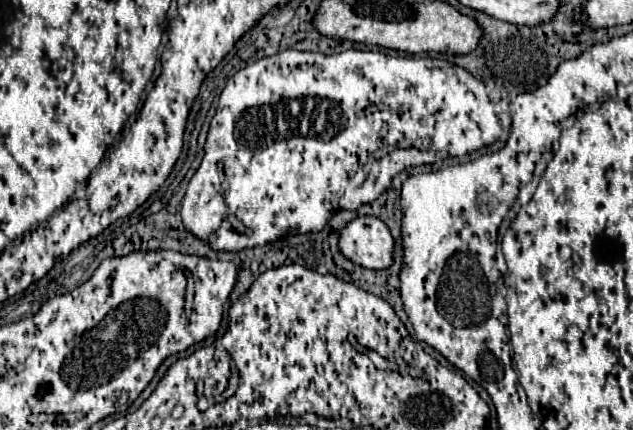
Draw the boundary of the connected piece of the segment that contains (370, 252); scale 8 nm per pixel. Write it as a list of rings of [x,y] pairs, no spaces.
[[[359,216],[341,230],[339,248],[353,264],[385,270],[393,264],[395,240],[385,222],[375,216]]]

